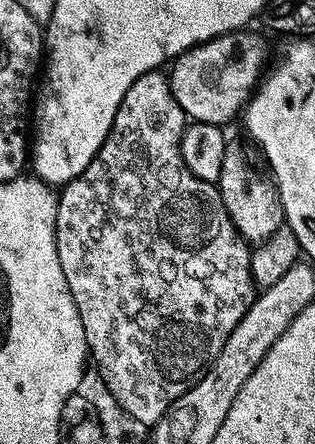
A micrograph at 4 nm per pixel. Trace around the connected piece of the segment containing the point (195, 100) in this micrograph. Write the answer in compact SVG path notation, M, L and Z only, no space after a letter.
M241 31L239 33L227 33L221 37L216 37L212 41L207 41L201 45L195 45L193 49L188 49L171 62L170 70L167 74L168 86L178 101L178 107L182 107L185 118L201 125L227 126L227 121L232 121L241 116L245 105L252 99L256 92L257 85L262 80L265 72L264 65L264 41L253 31Z

